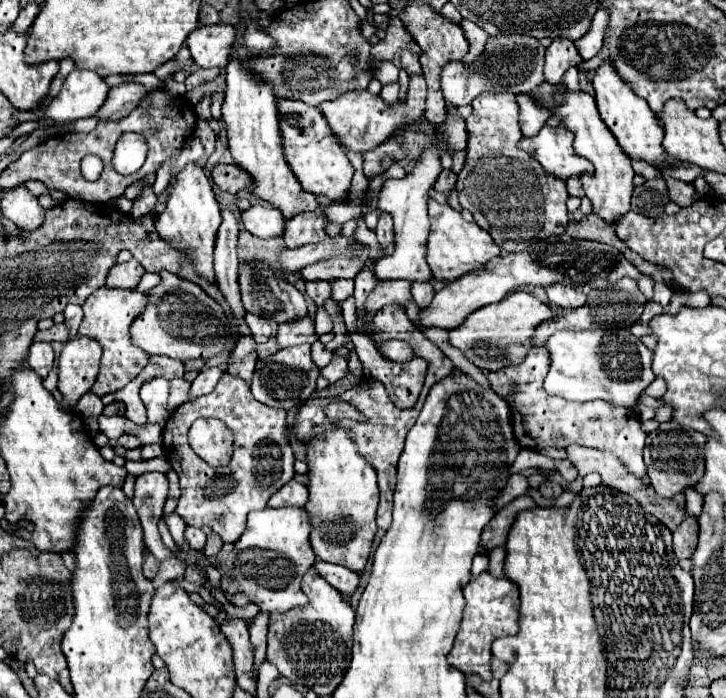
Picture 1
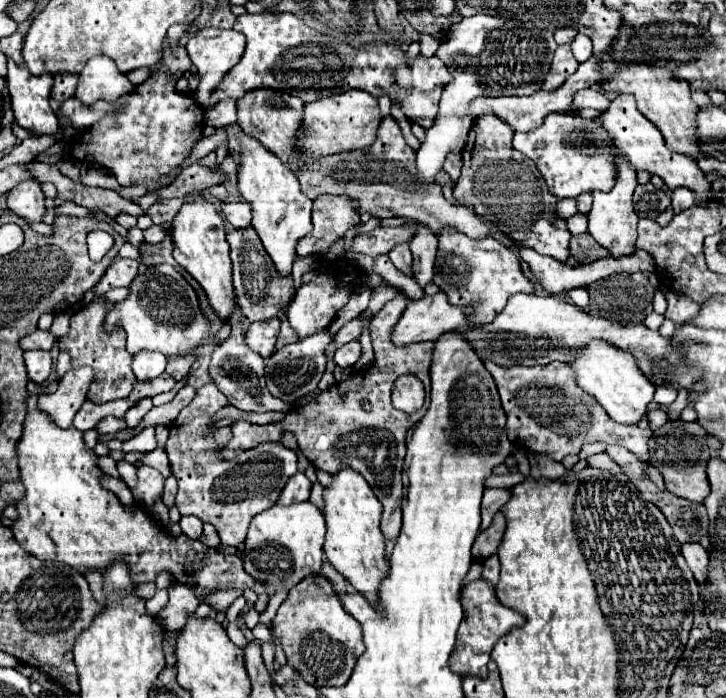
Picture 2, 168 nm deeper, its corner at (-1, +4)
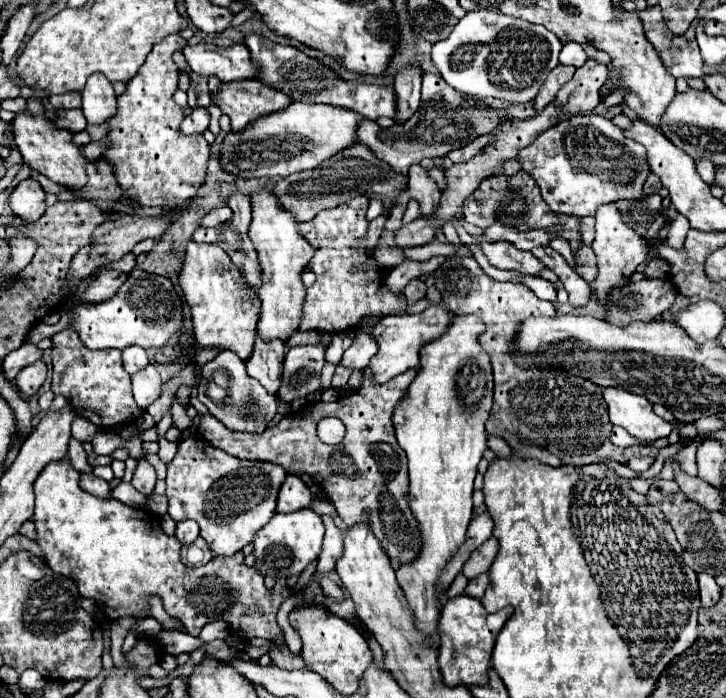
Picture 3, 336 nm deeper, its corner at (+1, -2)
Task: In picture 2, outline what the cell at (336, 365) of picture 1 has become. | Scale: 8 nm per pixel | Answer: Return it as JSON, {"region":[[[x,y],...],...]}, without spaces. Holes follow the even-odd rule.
{"region":[[[350,341],[334,353],[334,361],[338,367],[352,367],[360,359],[360,355],[362,355],[360,341]]]}

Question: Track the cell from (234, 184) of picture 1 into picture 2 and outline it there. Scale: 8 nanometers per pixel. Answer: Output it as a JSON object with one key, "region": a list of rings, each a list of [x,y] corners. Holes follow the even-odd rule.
{"region":[[[194,163],[194,165],[188,165],[188,167],[178,175],[178,179],[176,179],[172,185],[162,187],[160,193],[158,193],[158,199],[186,197],[188,193],[204,191],[204,189],[208,189],[210,185],[220,183],[220,179],[222,179],[222,173],[220,173],[220,171],[212,171],[212,169],[208,169],[208,167],[202,167],[202,165]]]}

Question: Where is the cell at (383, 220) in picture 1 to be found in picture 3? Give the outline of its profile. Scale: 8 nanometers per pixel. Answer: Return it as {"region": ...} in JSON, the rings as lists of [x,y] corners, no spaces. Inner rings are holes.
{"region":[[[410,279],[408,285],[406,285],[406,289],[404,289],[404,297],[406,297],[408,303],[422,299],[424,293],[426,293],[426,285],[424,285],[422,279]]]}

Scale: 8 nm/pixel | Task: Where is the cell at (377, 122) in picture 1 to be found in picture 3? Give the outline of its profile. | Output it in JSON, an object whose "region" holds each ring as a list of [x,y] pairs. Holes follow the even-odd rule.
{"region":[[[292,103],[280,113],[258,119],[242,133],[228,133],[222,145],[222,167],[240,177],[286,177],[320,165],[356,143],[362,115],[344,107]]]}

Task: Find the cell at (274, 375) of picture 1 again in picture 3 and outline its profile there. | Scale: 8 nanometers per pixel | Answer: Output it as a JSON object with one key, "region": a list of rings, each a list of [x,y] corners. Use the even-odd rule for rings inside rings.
{"region":[[[318,343],[318,345],[300,345],[300,347],[288,349],[284,359],[282,385],[280,385],[280,391],[276,393],[280,401],[292,403],[294,399],[308,397],[314,391],[322,389],[320,373],[326,361],[324,359],[326,347],[328,347],[326,343]]]}

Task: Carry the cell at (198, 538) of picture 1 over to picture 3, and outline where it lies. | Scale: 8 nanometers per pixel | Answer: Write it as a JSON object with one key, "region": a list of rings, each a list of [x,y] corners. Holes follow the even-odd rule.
{"region":[[[182,521],[180,525],[178,525],[178,529],[176,529],[176,537],[178,537],[178,541],[182,543],[182,545],[190,545],[190,543],[194,543],[196,541],[196,537],[198,537],[198,525],[194,523],[194,521]]]}

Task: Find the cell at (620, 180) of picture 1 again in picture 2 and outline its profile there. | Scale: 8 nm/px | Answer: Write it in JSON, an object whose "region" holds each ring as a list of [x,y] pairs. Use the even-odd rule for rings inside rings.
{"region":[[[616,157],[616,165],[618,165],[618,181],[614,185],[614,189],[610,193],[592,193],[594,197],[594,205],[592,211],[588,215],[588,233],[610,251],[612,257],[628,257],[636,253],[636,225],[638,225],[638,215],[634,211],[632,205],[632,193],[636,189],[636,171],[628,165],[628,161],[624,157]]]}

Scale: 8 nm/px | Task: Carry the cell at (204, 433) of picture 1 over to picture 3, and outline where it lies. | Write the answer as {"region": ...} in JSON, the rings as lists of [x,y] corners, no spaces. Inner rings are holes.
{"region":[[[366,367],[364,369],[364,383],[360,385],[360,389],[348,391],[346,395],[342,395],[340,399],[330,401],[330,403],[318,401],[318,403],[314,403],[314,411],[306,409],[306,411],[292,413],[290,417],[284,417],[278,425],[266,429],[262,435],[242,433],[242,443],[236,441],[238,437],[234,437],[232,445],[228,445],[228,447],[232,447],[232,449],[238,447],[238,457],[240,459],[272,461],[272,463],[282,465],[288,473],[308,473],[330,495],[338,515],[344,519],[346,525],[352,525],[352,523],[360,521],[362,513],[370,511],[370,525],[372,525],[372,531],[376,533],[376,537],[380,539],[382,549],[388,553],[390,559],[398,559],[400,563],[408,563],[420,551],[420,531],[418,531],[416,519],[412,517],[412,511],[408,507],[406,455],[404,455],[404,449],[396,441],[392,415],[394,415],[396,405],[406,397],[406,391],[408,391],[408,387],[410,387],[410,383],[414,381],[416,375],[418,375],[418,369],[412,369],[412,371],[396,375],[396,379],[390,379],[384,385],[378,385],[372,379],[372,371],[368,371],[368,367]],[[324,417],[338,417],[346,425],[346,437],[344,437],[342,443],[326,445],[326,443],[320,441],[320,437],[316,435],[316,425]]]}

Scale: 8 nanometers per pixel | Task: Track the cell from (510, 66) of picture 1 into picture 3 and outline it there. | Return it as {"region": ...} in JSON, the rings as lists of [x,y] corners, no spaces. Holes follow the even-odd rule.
{"region":[[[470,11],[458,21],[448,39],[432,45],[432,63],[442,79],[462,95],[528,103],[558,65],[560,49],[560,39],[546,27],[492,11]]]}

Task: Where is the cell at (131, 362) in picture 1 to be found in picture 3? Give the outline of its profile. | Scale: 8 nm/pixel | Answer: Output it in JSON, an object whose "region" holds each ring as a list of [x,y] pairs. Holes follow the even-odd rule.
{"region":[[[72,327],[56,333],[52,341],[52,391],[62,393],[80,417],[98,427],[116,427],[142,415],[132,397],[130,375],[122,367],[122,351],[88,351]]]}

